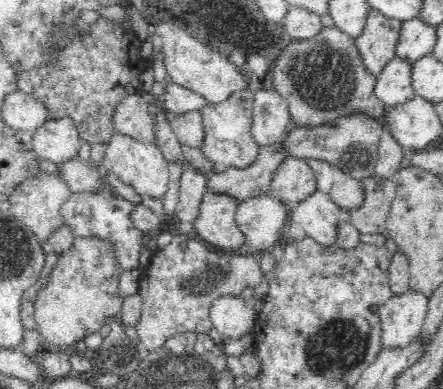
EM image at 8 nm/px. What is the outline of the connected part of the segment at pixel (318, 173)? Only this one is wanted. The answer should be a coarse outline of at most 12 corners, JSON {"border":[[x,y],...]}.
{"border":[[324,159],[306,161],[317,190],[342,210],[361,205],[360,182]]}

